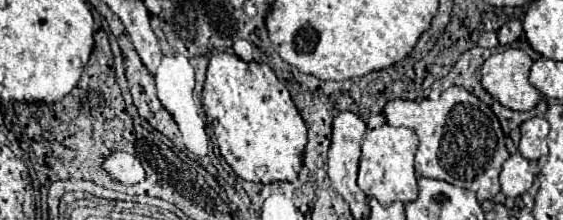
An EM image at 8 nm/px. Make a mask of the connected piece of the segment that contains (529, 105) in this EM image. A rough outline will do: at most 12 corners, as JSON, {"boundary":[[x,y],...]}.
{"boundary":[[520,48],[482,64],[482,88],[510,110],[532,110],[542,94],[528,82]]}

